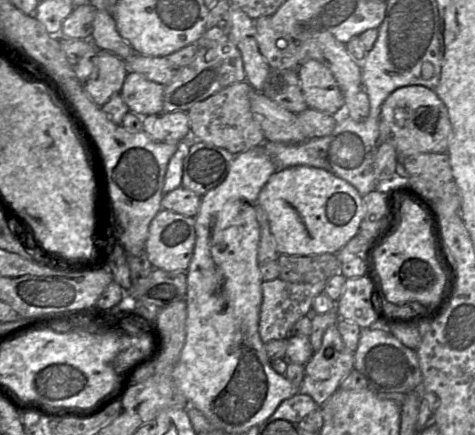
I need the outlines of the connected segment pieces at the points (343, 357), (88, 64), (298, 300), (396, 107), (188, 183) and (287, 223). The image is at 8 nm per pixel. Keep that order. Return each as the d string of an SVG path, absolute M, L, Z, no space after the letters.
M337 325L330 326L323 334L320 348L304 365L300 392L323 405L353 370L353 364L354 352L343 343Z
M96 50L90 58L81 58L74 64L74 71L85 92L98 106L121 92L128 73L126 62L106 50Z
M280 278L262 282L262 303L259 315L259 335L264 344L288 338L293 325L303 316L311 315L314 298L323 292L326 281L314 284L292 283Z
M404 86L393 91L383 102L380 119L385 121L391 131L393 144L397 153L397 161L420 153L446 153L451 139L451 123L447 108L437 94L424 86Z
M189 141L189 151L183 162L182 186L203 196L225 179L234 158L234 154L213 144Z
M298 165L277 170L259 192L257 204L267 215L279 254L336 254L359 231L364 217L357 189L334 174Z

